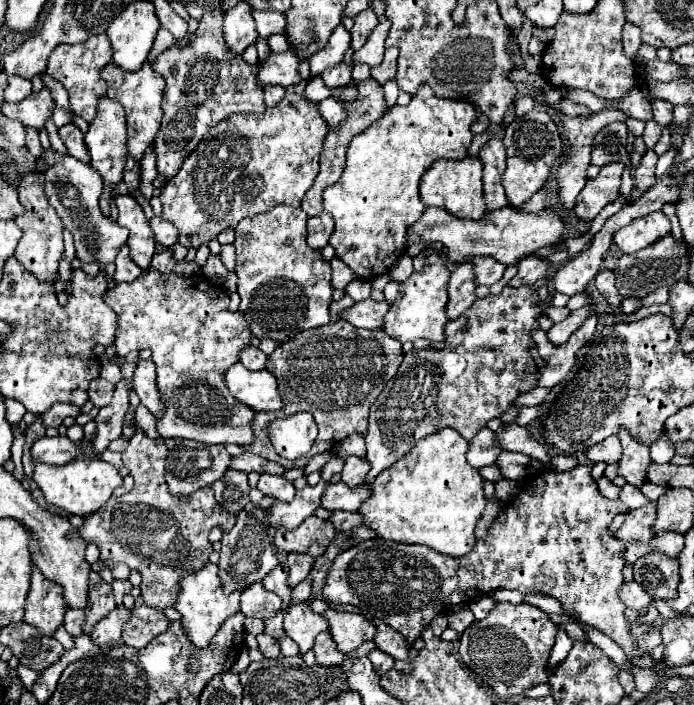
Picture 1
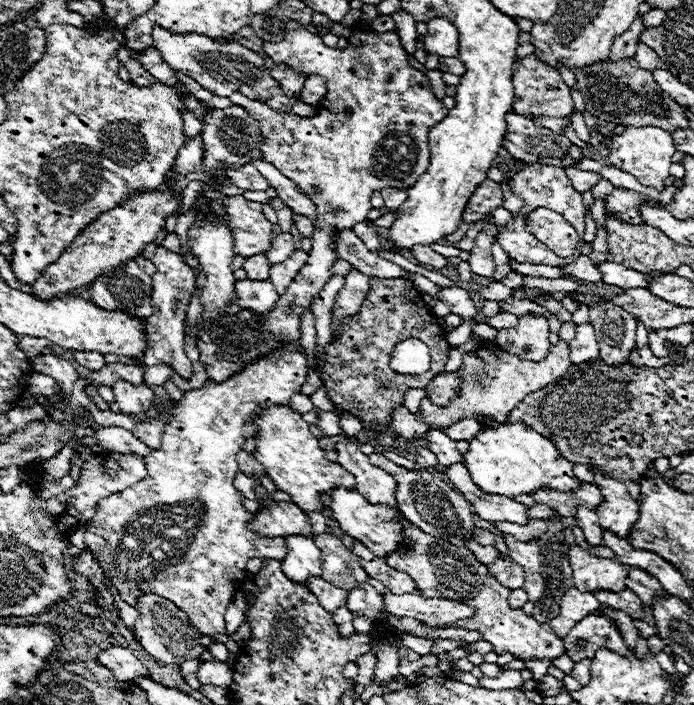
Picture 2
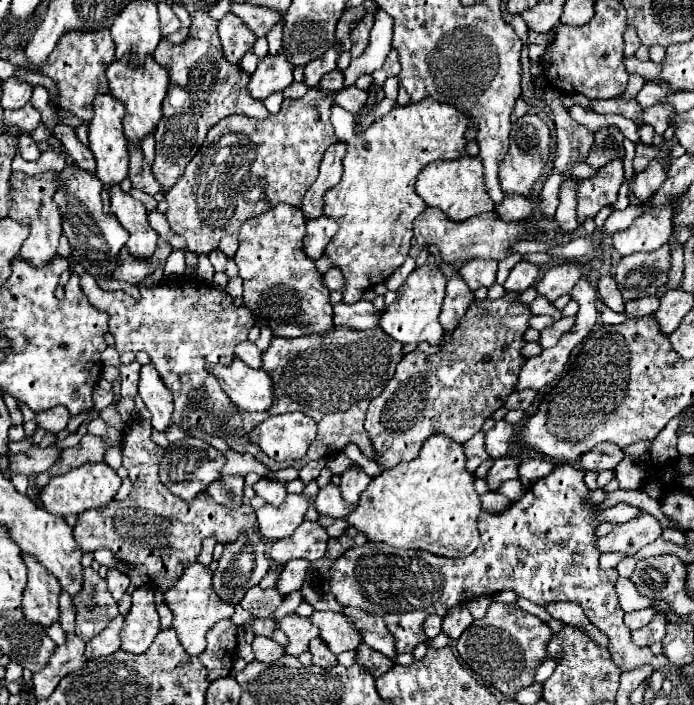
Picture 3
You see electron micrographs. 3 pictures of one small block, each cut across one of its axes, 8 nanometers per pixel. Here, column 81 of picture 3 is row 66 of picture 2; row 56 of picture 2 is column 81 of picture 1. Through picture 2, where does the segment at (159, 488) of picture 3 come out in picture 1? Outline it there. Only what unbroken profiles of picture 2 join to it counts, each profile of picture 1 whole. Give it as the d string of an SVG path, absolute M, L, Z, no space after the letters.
M134 434L128 440L128 448L122 452L122 462L134 478L134 488L120 496L110 498L104 508L84 518L80 536L86 544L94 542L100 548L100 556L108 568L116 564L128 564L130 570L142 574L140 590L148 606L164 610L174 606L178 582L184 572L200 570L212 552L208 534L214 526L228 533L236 522L237 514L222 510L214 500L212 488L200 488L188 500L182 496L172 496L168 492L164 472L166 472L168 448L146 434Z

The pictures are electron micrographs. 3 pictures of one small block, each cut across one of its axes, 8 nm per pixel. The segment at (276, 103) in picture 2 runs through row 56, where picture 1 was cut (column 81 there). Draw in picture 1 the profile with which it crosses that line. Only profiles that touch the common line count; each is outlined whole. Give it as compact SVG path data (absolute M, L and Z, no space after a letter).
M46 150L40 160L48 164L46 184L48 184L48 200L62 218L62 224L74 236L76 258L82 262L96 262L98 266L106 266L114 262L120 246L128 240L128 230L118 226L112 218L106 218L100 208L98 200L104 188L100 174L90 166L72 156L58 156L52 150Z

